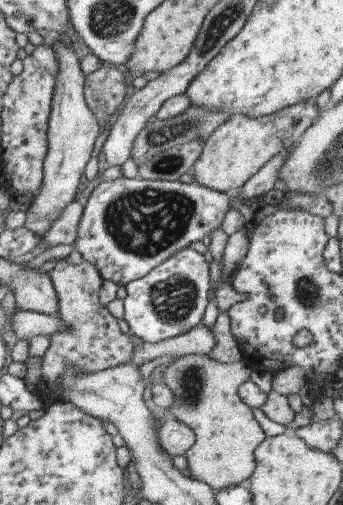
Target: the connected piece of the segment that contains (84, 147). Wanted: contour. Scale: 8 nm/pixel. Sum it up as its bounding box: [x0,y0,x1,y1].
[23,35,101,241]

